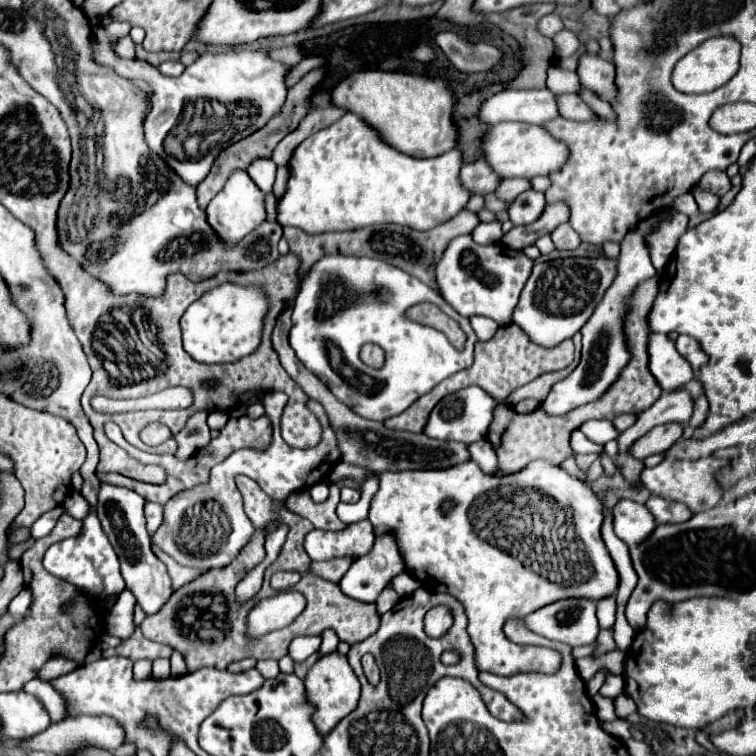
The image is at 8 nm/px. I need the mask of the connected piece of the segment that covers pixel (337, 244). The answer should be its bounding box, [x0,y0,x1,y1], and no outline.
[284,211,480,291]

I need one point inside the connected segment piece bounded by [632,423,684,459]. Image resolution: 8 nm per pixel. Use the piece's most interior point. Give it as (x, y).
(657, 440)

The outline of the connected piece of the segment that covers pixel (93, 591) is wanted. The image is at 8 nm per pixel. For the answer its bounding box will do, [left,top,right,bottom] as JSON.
[44,507,124,599]

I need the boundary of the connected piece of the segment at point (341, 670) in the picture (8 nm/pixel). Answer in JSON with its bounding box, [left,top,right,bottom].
[304,651,360,737]

